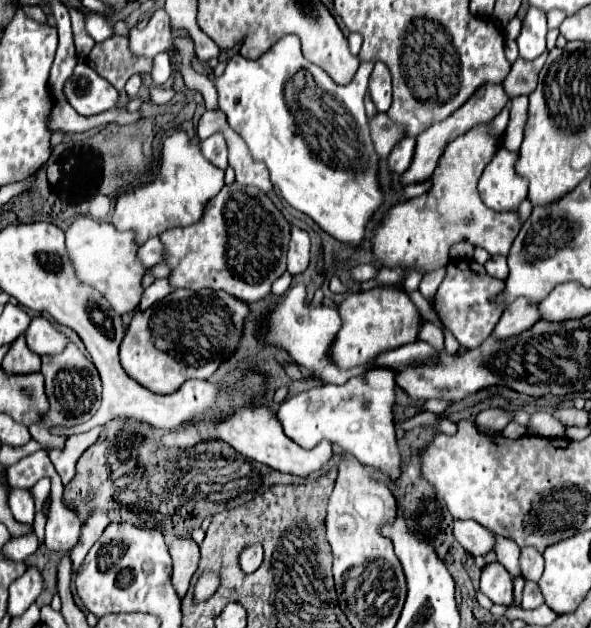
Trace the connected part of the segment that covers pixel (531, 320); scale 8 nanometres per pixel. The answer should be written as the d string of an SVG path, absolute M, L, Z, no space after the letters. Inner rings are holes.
M515 300L513 304L507 306L491 336L495 340L507 340L519 336L521 332L529 330L537 320L539 320L539 312L535 306L529 306L525 300Z

